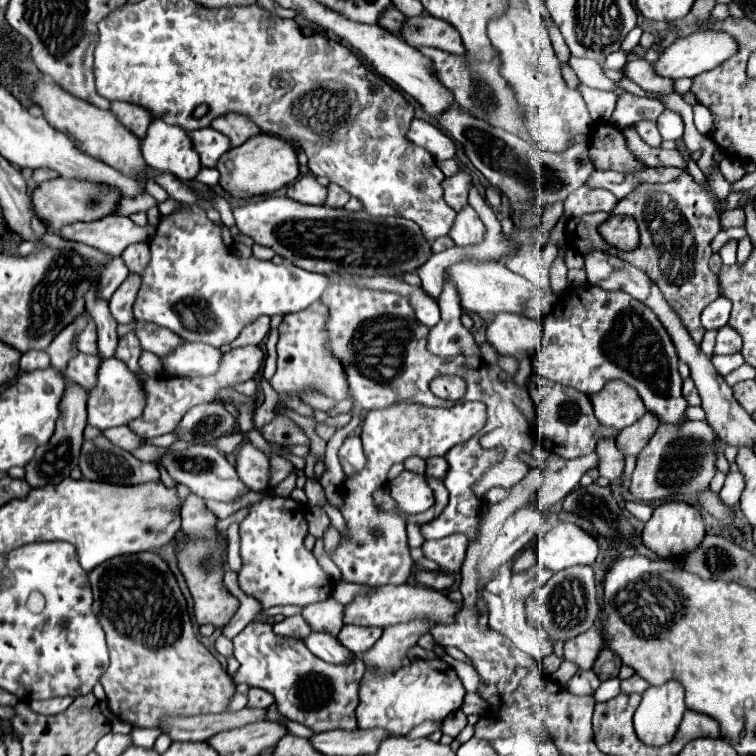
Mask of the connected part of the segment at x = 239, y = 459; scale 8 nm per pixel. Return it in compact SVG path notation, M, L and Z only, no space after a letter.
M243 444L235 454L237 474L243 474L243 482L249 490L265 490L269 482L269 458L253 444Z

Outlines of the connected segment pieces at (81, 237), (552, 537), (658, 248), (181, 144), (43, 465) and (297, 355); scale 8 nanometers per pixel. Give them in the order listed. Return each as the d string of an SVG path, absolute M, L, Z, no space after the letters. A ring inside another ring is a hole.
M105 216L97 222L75 222L55 230L57 236L69 242L89 244L105 254L119 256L129 244L149 242L155 236L155 228L137 226L125 216Z
M559 524L557 528L541 534L535 548L539 562L553 574L575 564L593 564L597 558L597 540L573 524Z
M689 172L675 180L673 184L645 184L645 188L637 188L633 196L625 196L617 202L613 212L595 212L567 220L567 244L577 252L585 254L589 250L605 250L639 270L643 270L663 292L667 304L677 312L679 320L687 328L689 336L697 346L701 346L705 328L701 326L701 312L719 296L717 276L709 270L709 258L713 254L711 240L719 232L719 214L715 210L719 198L715 196L709 178L705 178L705 186L697 184ZM609 216L631 216L639 224L639 248L635 250L617 250L607 244L599 234L599 226Z
M155 118L141 146L145 162L155 168L155 172L171 172L179 180L191 180L201 170L201 160L193 150L189 132L177 124Z
M67 384L65 394L59 404L59 418L57 428L49 444L41 446L35 452L35 458L25 466L25 480L29 486L47 486L47 484L59 484L65 476L69 476L71 468L77 466L81 444L83 444L83 428L87 424L87 392L77 384Z
M313 302L309 308L283 316L279 326L279 342L277 342L277 372L271 378L271 386L277 392L299 394L303 388L315 388L321 394L345 400L345 374L341 372L341 364L325 352L325 306L321 302Z

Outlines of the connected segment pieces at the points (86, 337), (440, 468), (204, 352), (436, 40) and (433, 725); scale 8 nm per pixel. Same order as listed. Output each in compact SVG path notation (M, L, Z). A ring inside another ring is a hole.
M87 318L85 330L77 336L77 348L79 348L79 352L85 352L85 354L97 352L97 332L95 332L93 318Z
M433 458L427 460L427 476L435 476L435 478L443 478L447 472L447 460L445 458Z
M185 342L173 348L163 358L163 372L169 376L209 376L217 370L221 360L219 348L201 342Z
M429 14L407 16L397 36L401 36L401 40L415 48L431 46L449 54L465 52L465 46L461 44L461 36L457 36L457 30L453 30L451 24L445 24L443 20L437 20Z
M423 722L421 726L417 726L417 728L413 728L407 736L411 736L411 738L419 738L419 736L429 736L429 734L433 734L435 730L439 728L439 724L437 722Z

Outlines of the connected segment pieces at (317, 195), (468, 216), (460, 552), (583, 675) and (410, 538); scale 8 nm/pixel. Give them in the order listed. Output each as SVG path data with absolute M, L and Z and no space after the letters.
M305 176L287 188L287 196L301 204L323 204L327 188L317 184L315 176Z
M465 206L465 212L457 214L455 224L449 232L455 246L461 246L461 248L481 244L485 240L485 234L487 234L487 228L477 216L477 212L473 212L471 206Z
M453 534L441 540L429 540L421 548L429 560L435 560L441 566L441 570L457 574L465 558L467 544L469 544L469 538L465 534Z
M579 672L567 682L567 690L577 696L587 696L587 672Z
M413 522L407 524L407 542L409 542L409 548L419 548L423 544L419 524L413 524Z

